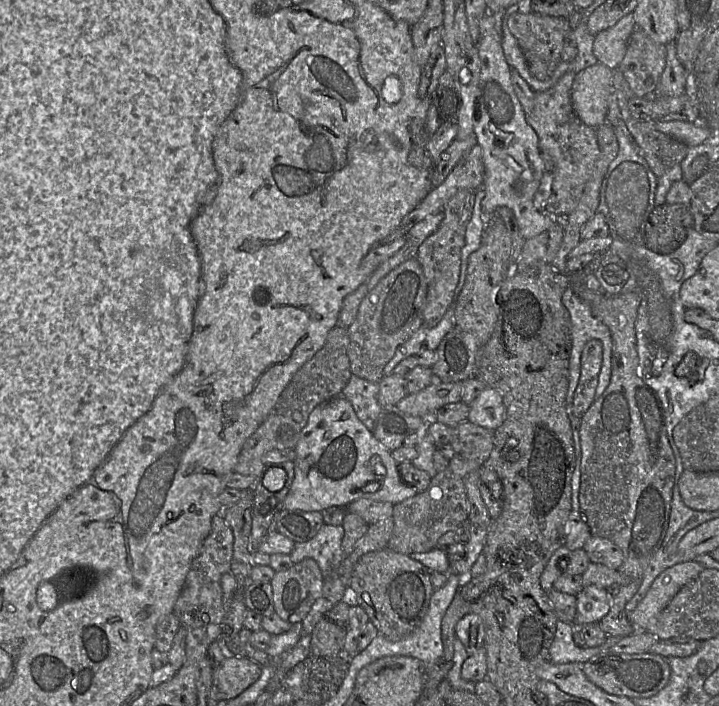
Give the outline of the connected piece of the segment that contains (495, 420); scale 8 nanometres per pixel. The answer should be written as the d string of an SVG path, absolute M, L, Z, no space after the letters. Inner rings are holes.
M487 387L469 405L468 421L491 431L500 427L505 418L502 395L493 388Z

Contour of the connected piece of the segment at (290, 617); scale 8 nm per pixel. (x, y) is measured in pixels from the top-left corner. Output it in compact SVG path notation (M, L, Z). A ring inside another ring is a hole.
M311 558L276 572L270 581L274 611L291 624L301 622L321 595L323 581L318 564Z

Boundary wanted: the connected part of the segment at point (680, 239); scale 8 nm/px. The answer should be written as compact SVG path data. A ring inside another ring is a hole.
M665 203L658 205L651 212L645 227L645 245L655 253L671 254L684 243L690 229L694 229L690 204Z

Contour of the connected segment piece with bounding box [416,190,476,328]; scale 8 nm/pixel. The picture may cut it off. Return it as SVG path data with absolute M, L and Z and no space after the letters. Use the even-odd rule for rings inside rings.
M460 190L453 195L444 206L445 216L438 229L418 248L416 258L422 266L428 287L422 325L426 328L436 326L452 303L460 277L461 252L466 243L466 228L472 216L475 196L476 191L470 190Z

